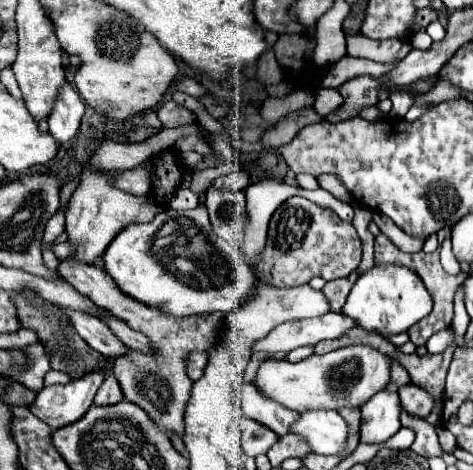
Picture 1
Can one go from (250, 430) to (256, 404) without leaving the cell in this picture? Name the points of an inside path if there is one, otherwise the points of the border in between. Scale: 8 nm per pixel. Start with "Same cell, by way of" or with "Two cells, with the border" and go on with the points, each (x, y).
Two cells, with the border (244, 415), (267, 426), (267, 428), (273, 430), (280, 437)

